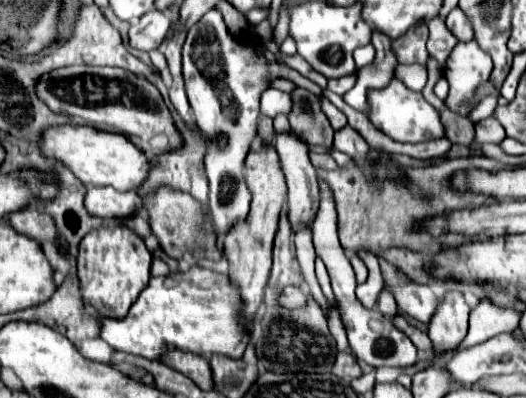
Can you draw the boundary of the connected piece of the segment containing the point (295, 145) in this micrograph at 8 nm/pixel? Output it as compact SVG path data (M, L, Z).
M282 133L276 137L276 151L288 183L288 217L292 231L310 225L314 209L318 209L316 169L308 159L308 147L296 137Z

